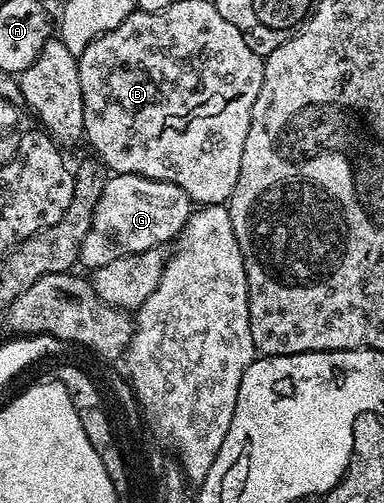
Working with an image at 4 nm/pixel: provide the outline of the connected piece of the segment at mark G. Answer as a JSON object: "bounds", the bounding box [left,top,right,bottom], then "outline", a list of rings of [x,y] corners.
{"bounds":[80,175,191,269],"outline":[[[114,175],[103,185],[103,197],[95,205],[95,213],[91,217],[91,227],[87,229],[87,237],[83,237],[81,246],[80,266],[96,269],[115,261],[118,257],[127,257],[131,253],[143,253],[152,247],[159,247],[176,240],[182,228],[189,220],[191,201],[179,185],[167,181],[155,181],[142,175]]]}

